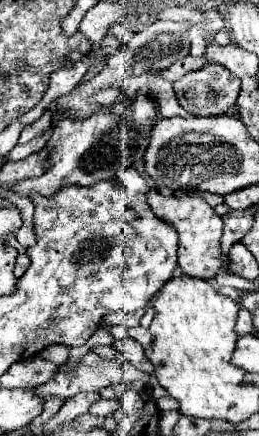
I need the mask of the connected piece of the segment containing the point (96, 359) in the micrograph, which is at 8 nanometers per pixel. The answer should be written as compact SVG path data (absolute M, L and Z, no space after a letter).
M91 351L81 359L73 373L69 373L65 367L59 367L55 379L37 387L33 393L37 397L57 395L69 399L81 391L101 391L103 387L115 383L123 383L121 359L105 359Z

